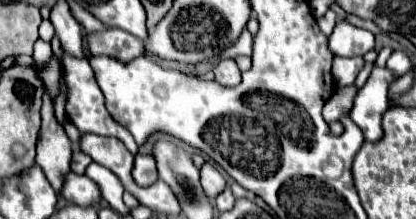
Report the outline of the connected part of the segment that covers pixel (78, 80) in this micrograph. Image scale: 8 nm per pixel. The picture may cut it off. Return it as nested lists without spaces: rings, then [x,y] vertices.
[[[61,49],[61,63],[63,63],[63,79],[65,79],[65,85],[67,85],[67,93],[65,93],[65,115],[67,119],[81,131],[81,133],[95,133],[95,135],[107,135],[107,137],[117,137],[121,139],[129,151],[135,155],[137,153],[137,143],[133,139],[133,135],[123,127],[119,125],[111,115],[109,111],[105,109],[105,99],[103,99],[103,93],[95,81],[95,75],[93,75],[93,69],[91,65],[87,63],[87,59],[79,59],[79,57],[73,57],[69,53],[65,53]]]

